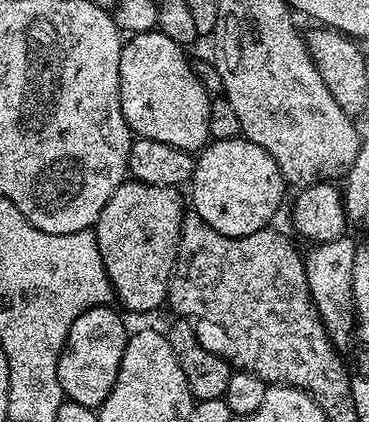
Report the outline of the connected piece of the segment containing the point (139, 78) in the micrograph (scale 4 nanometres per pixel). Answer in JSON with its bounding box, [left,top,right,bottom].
[120,30,210,153]

